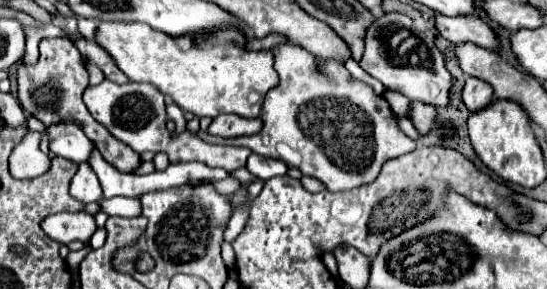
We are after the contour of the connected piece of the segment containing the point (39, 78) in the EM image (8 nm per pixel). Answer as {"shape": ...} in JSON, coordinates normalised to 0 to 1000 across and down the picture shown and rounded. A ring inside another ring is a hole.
{"shape":[[[115,128],[115,135],[75,135],[71,176],[75,176],[71,211],[57,232],[35,225],[35,253],[31,253],[35,356],[53,384],[53,398],[64,398],[82,433],[108,426],[112,412],[115,419],[137,419],[137,426],[144,419],[148,446],[159,460],[166,495],[188,529],[188,543],[203,571],[210,571],[218,592],[232,592],[232,599],[243,599],[247,585],[254,585],[258,578],[254,529],[243,529],[236,502],[225,502],[218,481],[203,474],[203,460],[185,426],[177,426],[166,405],[166,391],[159,384],[159,370],[152,363],[148,329],[152,329],[155,301],[163,294],[163,266],[159,266],[152,197],[148,197],[144,170],[137,170],[137,149],[122,128]]]}

